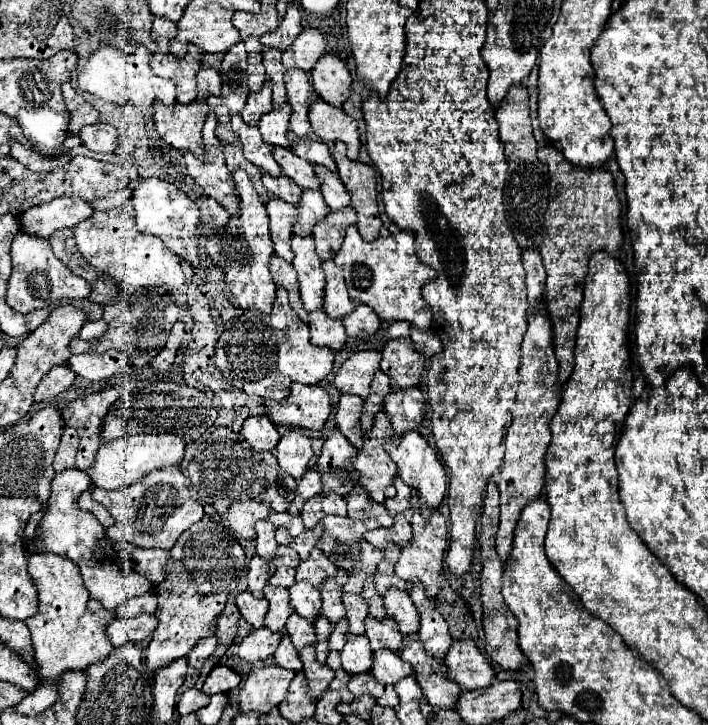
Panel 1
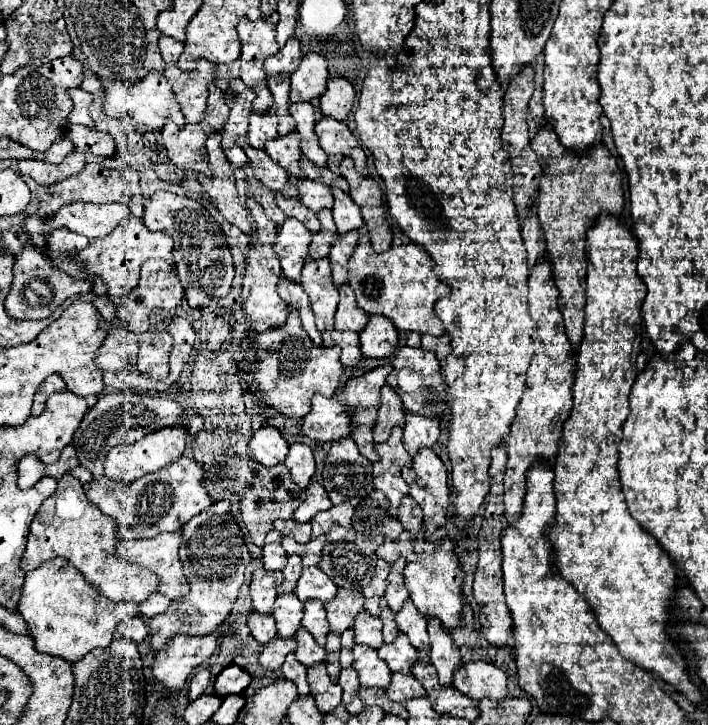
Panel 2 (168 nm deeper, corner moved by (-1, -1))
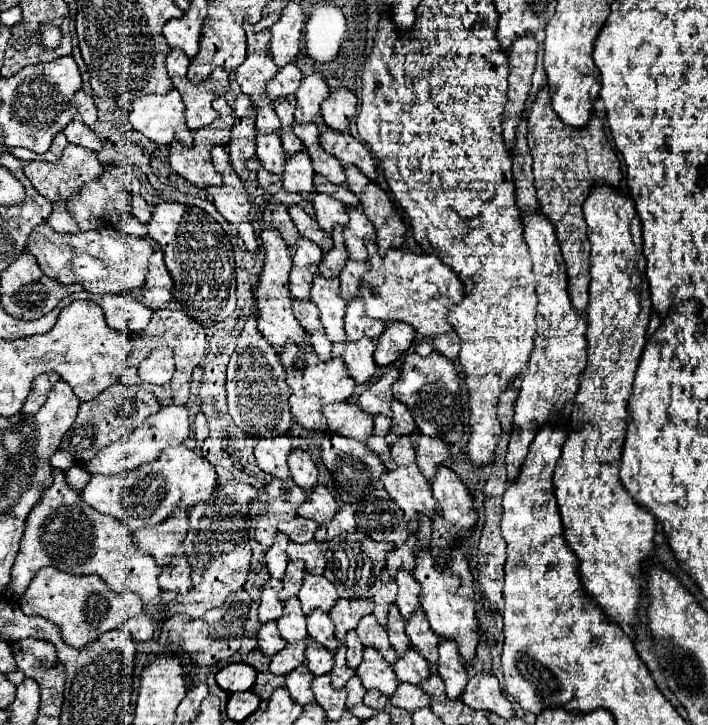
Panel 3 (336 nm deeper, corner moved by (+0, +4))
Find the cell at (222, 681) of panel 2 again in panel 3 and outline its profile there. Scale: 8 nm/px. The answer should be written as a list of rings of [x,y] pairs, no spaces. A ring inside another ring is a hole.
[[[229,663],[217,673],[217,683],[227,693],[249,691],[255,683],[255,669],[245,663]]]

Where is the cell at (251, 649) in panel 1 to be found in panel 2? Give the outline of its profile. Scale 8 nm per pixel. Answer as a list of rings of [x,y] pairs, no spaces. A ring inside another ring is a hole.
[[[274,638],[274,640],[270,640],[268,644],[264,644],[262,646],[262,652],[260,652],[260,656],[258,656],[258,660],[260,660],[260,664],[264,666],[264,668],[268,668],[268,670],[278,670],[282,664],[284,664],[284,658],[286,658],[286,654],[288,652],[294,652],[296,650],[296,642],[294,642],[294,638]]]

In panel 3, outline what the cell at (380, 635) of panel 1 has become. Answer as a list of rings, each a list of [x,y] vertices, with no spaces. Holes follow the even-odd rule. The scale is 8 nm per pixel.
[[[407,649],[407,653],[393,663],[393,671],[397,673],[397,679],[401,683],[411,683],[411,685],[419,685],[423,679],[431,677],[427,659],[421,657],[415,649]]]

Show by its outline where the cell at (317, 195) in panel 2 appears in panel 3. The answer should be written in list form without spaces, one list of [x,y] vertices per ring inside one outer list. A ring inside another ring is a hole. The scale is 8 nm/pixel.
[[[313,193],[309,199],[311,199],[313,207],[315,207],[319,227],[325,233],[331,235],[333,229],[335,229],[335,225],[345,227],[349,223],[349,215],[345,213],[345,207],[337,199],[333,199],[329,195],[321,195],[321,193]]]

